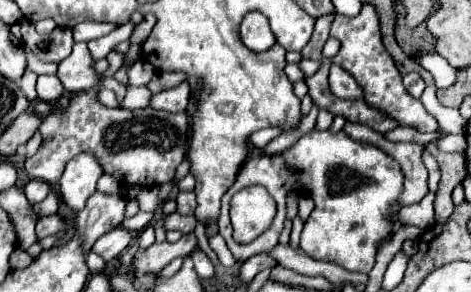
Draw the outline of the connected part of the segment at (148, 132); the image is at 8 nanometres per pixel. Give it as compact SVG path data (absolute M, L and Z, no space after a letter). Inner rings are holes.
M99 87L81 91L71 97L67 109L59 109L47 115L39 127L45 143L39 151L25 161L25 171L33 179L43 179L47 183L57 183L65 163L83 151L91 151L99 157L105 173L119 175L121 183L127 185L163 185L171 183L177 167L187 155L191 125L187 113L167 113L145 109L109 109L97 101Z

